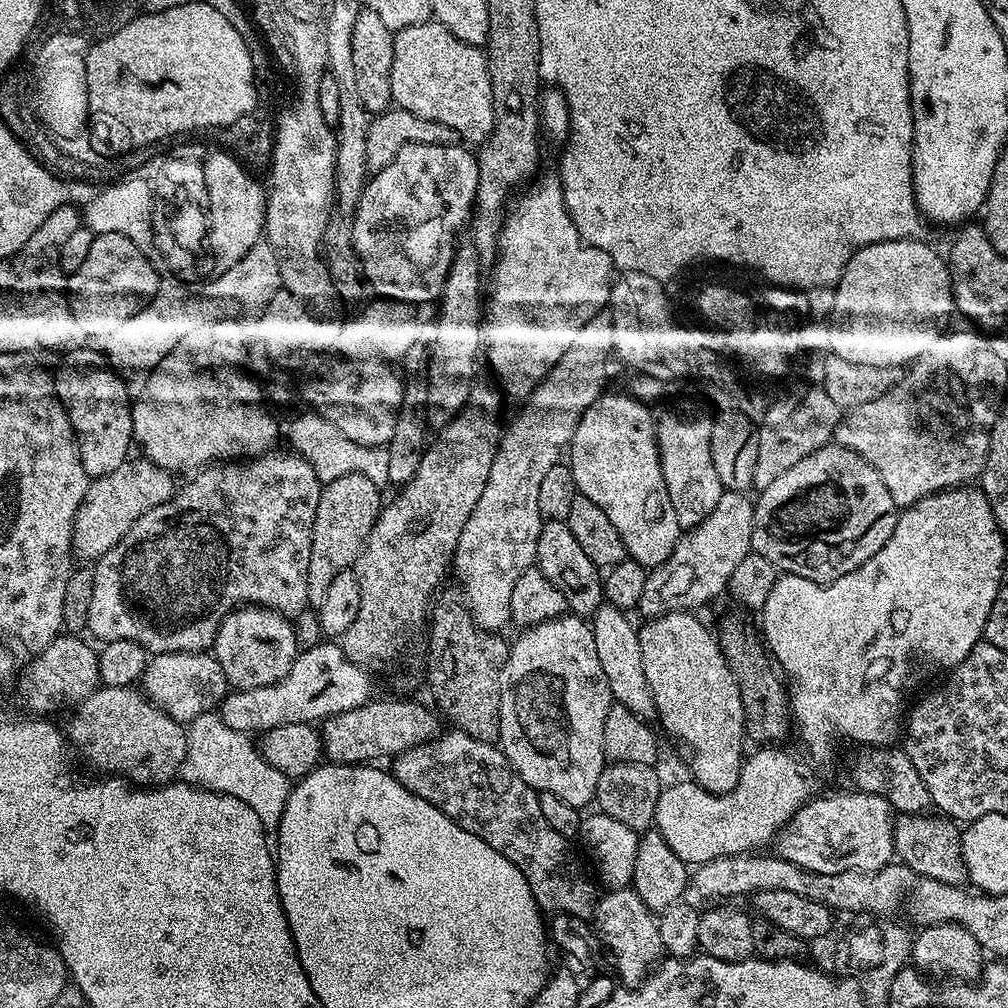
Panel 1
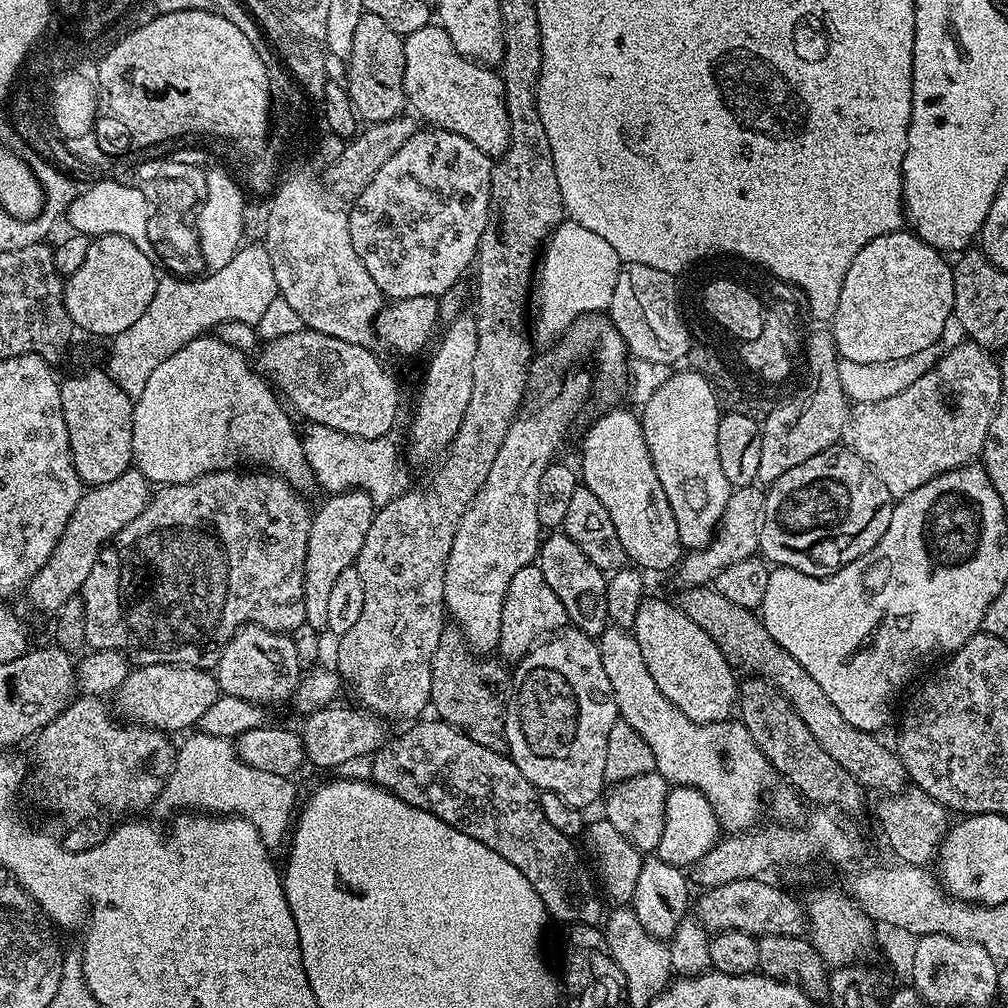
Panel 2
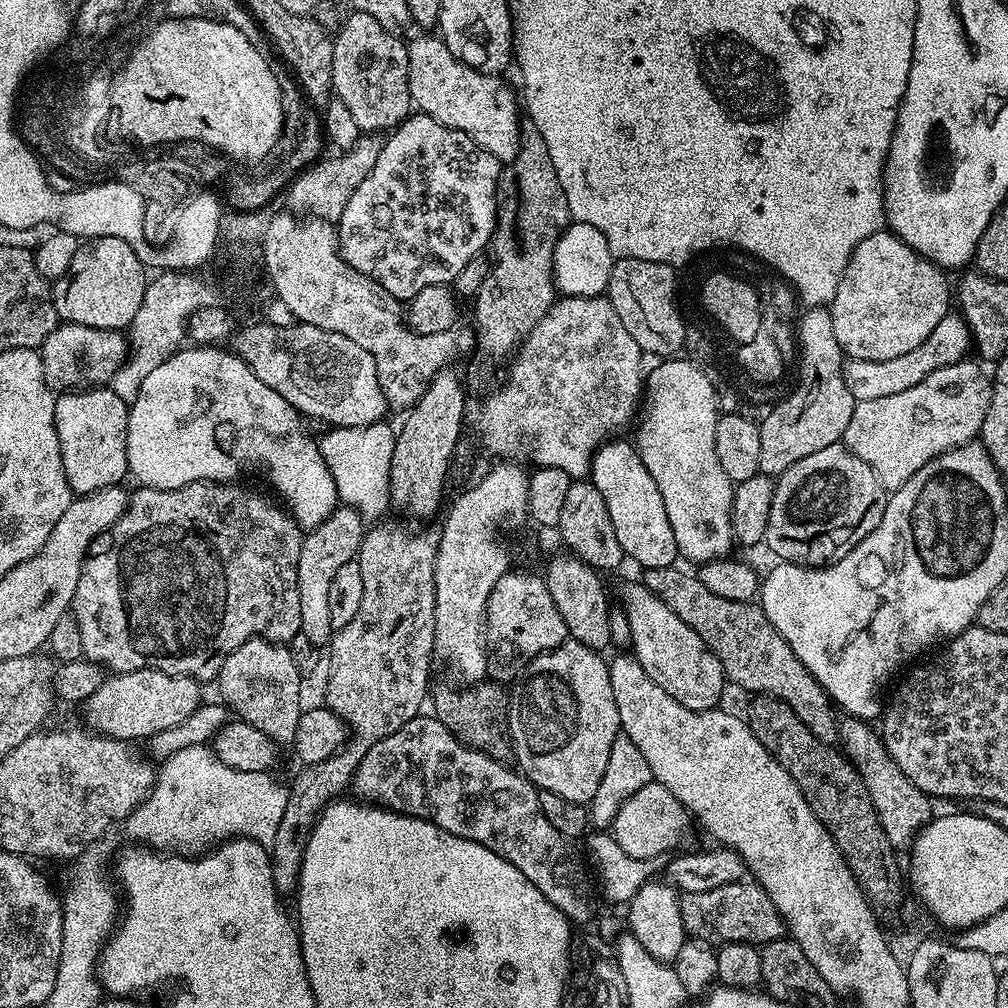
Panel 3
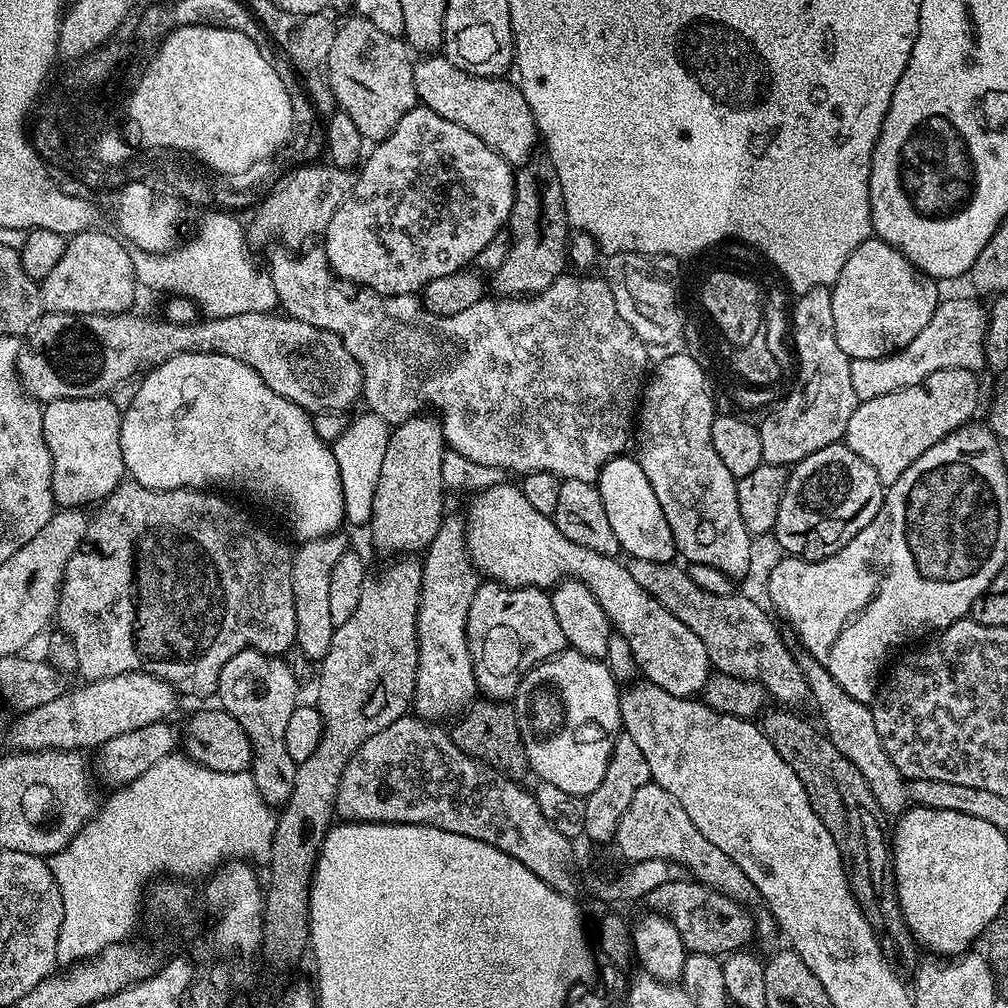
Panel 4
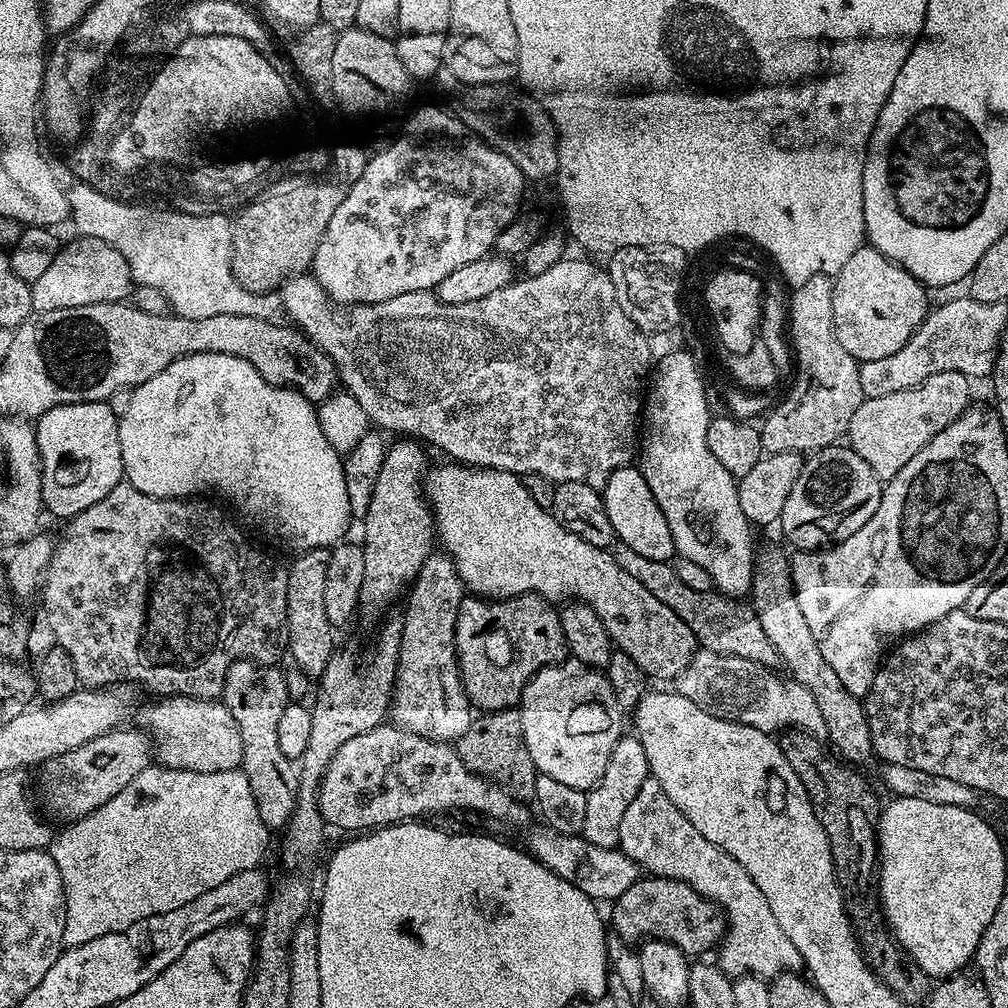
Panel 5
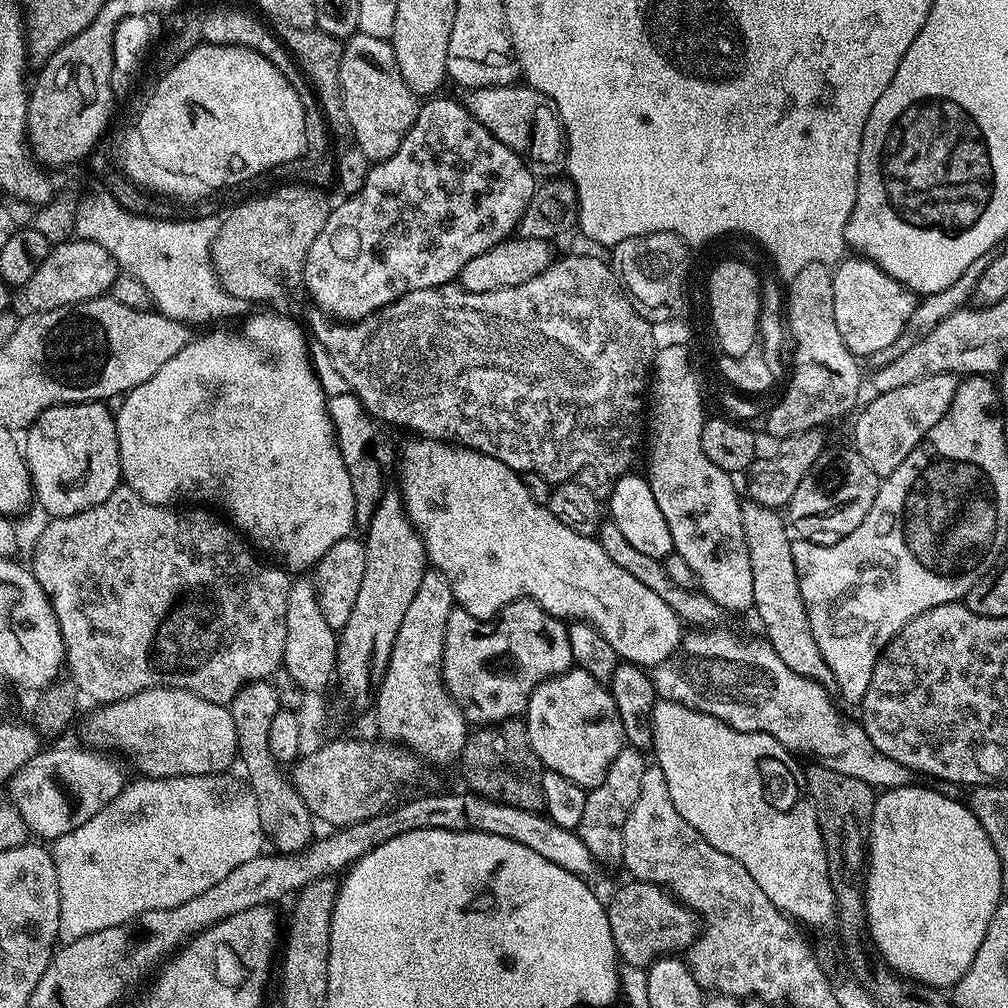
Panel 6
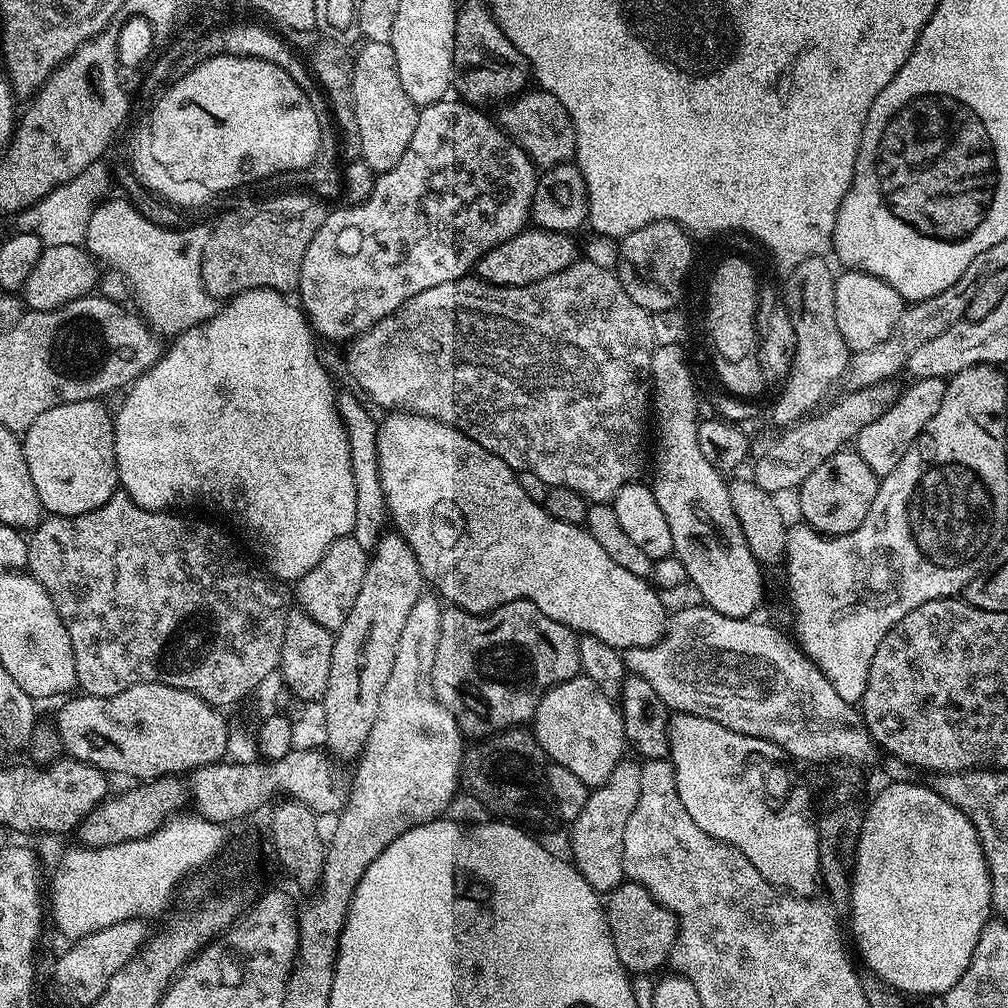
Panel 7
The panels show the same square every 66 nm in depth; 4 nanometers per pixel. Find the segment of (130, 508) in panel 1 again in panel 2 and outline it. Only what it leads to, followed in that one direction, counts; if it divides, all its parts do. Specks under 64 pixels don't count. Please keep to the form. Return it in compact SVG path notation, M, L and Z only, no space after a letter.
M129 470L123 472L114 482L97 484L89 487L74 506L74 514L66 522L66 530L58 542L58 546L50 554L48 563L32 576L28 583L26 596L32 599L32 604L40 612L55 614L66 602L66 598L77 595L83 589L86 578L100 557L100 551L108 541L113 540L125 526L134 522L138 514L147 506L150 499L149 480L141 472Z

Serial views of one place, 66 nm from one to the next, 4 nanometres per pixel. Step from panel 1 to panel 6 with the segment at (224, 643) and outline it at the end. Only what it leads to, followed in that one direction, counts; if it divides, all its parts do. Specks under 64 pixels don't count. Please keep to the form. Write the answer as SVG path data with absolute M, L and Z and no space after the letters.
M251 680L238 690L230 707L236 731L238 764L239 767L244 767L244 772L248 775L247 787L256 799L258 822L262 822L265 837L270 841L271 847L272 844L276 847L273 849L277 853L295 854L304 851L314 840L314 817L292 785L289 773L274 758L274 754L270 754L270 721L281 709L276 687L268 680Z

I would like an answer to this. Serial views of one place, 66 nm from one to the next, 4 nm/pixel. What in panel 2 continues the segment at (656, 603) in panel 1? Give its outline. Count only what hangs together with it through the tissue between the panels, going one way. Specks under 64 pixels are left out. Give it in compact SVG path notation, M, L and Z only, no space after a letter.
M733 487L730 498L726 502L726 510L716 528L712 541L702 549L692 550L681 559L678 565L681 585L708 586L715 581L726 566L734 566L734 562L742 562L742 558L750 558L760 551L760 519L764 516L764 492L759 487Z

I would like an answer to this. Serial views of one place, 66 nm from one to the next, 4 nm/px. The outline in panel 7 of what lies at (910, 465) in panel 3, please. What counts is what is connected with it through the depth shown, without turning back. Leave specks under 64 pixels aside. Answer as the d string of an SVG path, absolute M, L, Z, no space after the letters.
M926 378L925 380L916 380L908 389L901 391L896 400L888 407L885 412L878 414L870 426L862 426L862 430L856 435L854 441L854 450L874 470L878 478L890 474L898 462L902 462L902 454L910 450L912 443L918 438L918 434L924 432L926 422L938 414L938 406L942 406L944 397L944 380L938 378Z

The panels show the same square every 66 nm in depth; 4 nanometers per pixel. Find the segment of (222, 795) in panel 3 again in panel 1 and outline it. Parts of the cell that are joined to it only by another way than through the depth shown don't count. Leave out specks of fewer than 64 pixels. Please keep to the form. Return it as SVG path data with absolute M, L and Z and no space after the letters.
M215 711L194 718L186 731L186 758L179 771L183 783L238 798L246 802L246 806L250 806L258 818L262 818L265 829L275 829L282 818L282 810L286 810L286 798L292 793L293 781L282 774L282 770L274 770L274 766L266 762L249 733L230 730L230 726L226 726Z

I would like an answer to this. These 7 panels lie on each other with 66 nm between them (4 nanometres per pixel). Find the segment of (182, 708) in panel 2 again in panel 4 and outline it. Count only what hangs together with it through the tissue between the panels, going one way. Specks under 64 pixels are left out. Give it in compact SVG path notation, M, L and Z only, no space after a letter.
M142 671L114 674L114 678L93 680L83 686L85 688L73 687L63 692L58 698L54 698L54 702L46 702L29 712L20 712L16 725L8 736L9 742L13 744L11 747L22 752L44 752L47 748L61 748L67 752L89 750L88 748L96 750L101 744L110 742L110 738L118 738L118 734L130 734L130 730L142 730L142 726L150 726L159 720L168 720L176 708L178 699L178 693L172 685L162 678Z

